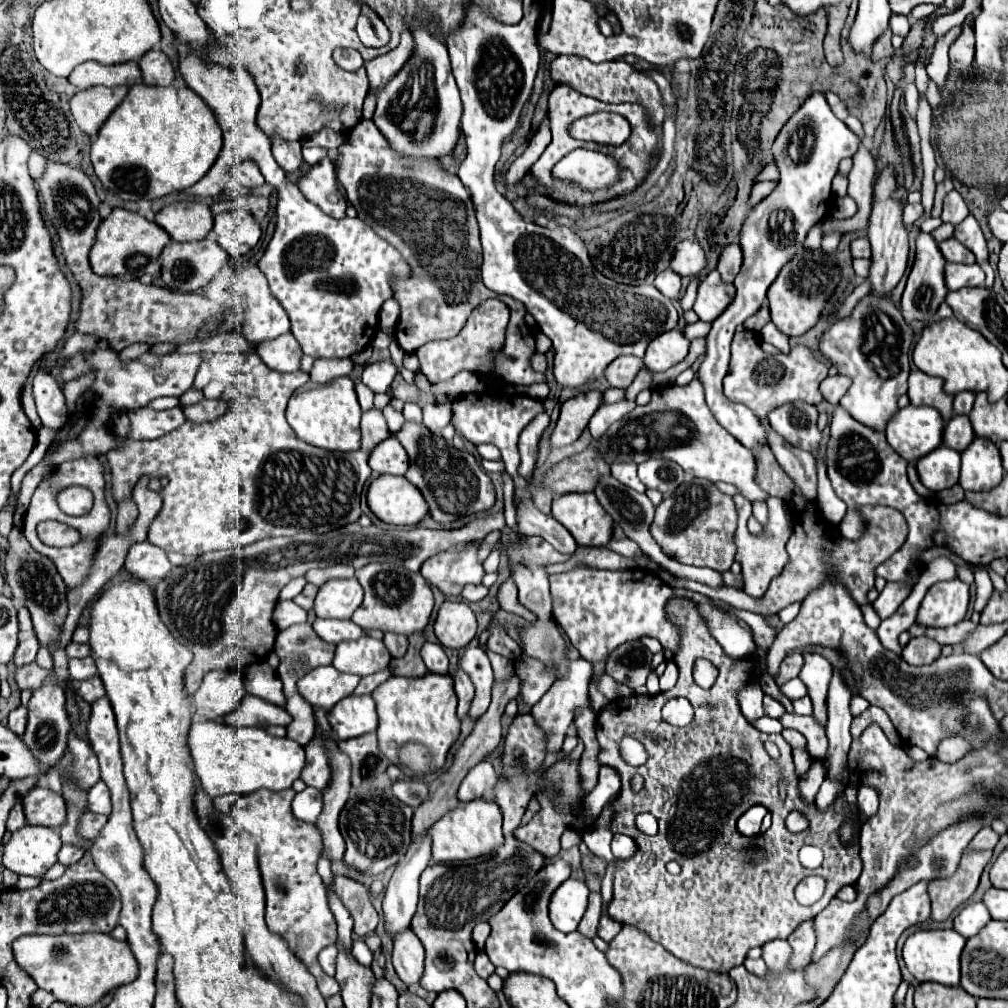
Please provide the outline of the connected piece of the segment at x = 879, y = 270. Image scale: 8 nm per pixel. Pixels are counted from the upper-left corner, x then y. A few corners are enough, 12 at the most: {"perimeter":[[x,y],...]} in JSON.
{"perimeter":[[894,171],[874,183],[868,239],[872,295],[890,297],[906,271],[908,233],[892,201]]}

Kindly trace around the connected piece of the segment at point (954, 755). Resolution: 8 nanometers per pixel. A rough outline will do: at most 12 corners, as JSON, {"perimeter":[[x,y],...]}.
{"perimeter":[[946,737],[938,743],[936,759],[954,763],[970,751],[962,737]]}

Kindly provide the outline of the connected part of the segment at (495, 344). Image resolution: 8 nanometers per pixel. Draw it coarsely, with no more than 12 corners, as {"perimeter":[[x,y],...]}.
{"perimeter":[[488,299],[454,339],[416,351],[430,383],[486,371],[510,311]]}

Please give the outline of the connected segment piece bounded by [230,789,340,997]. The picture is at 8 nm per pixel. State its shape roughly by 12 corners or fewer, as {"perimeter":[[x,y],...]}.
{"perimeter":[[294,789],[242,795],[230,817],[256,841],[266,925],[318,963],[336,919],[316,871],[322,835],[292,815]]}

